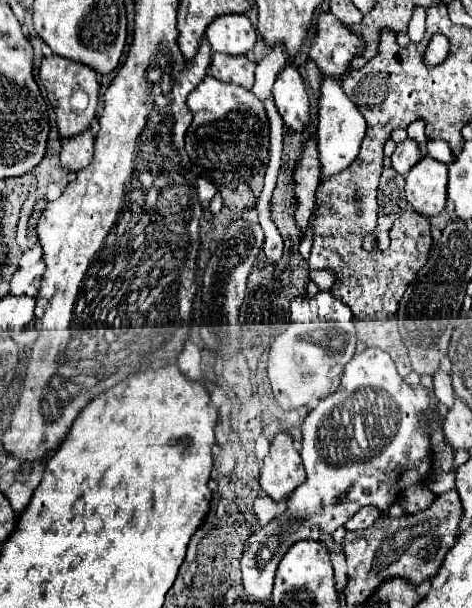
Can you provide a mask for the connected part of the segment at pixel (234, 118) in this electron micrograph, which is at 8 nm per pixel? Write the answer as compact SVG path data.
M205 76L203 82L187 96L187 106L193 114L193 122L185 134L185 150L191 162L199 168L199 174L215 184L219 192L235 190L241 182L249 182L259 172L265 156L269 154L269 120L261 100L247 88Z

